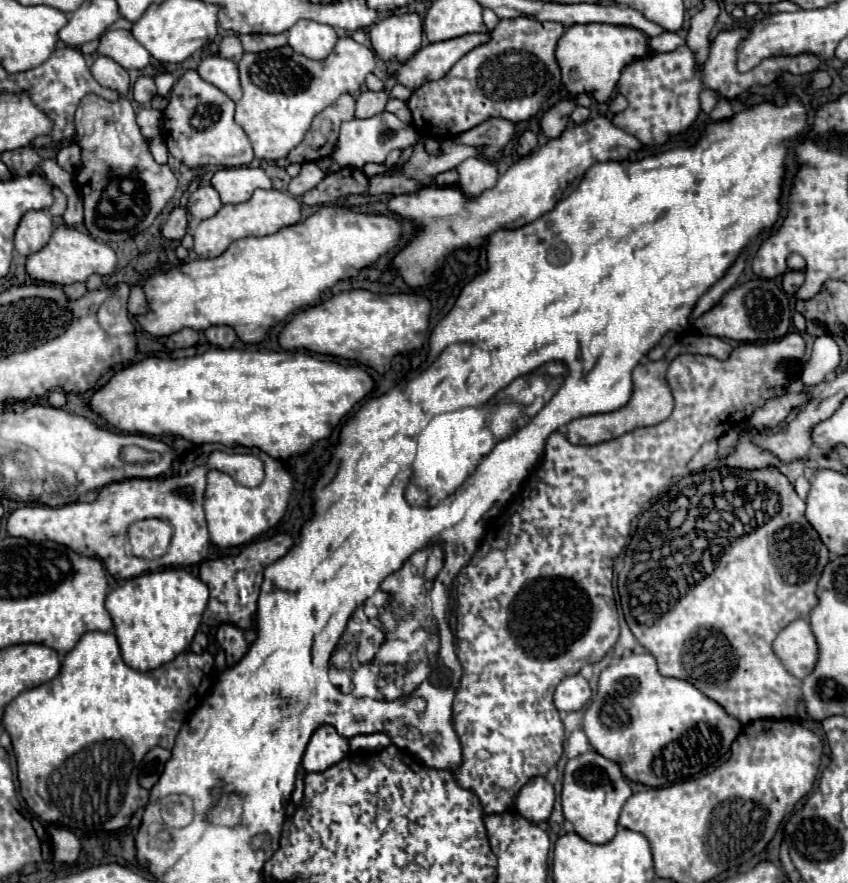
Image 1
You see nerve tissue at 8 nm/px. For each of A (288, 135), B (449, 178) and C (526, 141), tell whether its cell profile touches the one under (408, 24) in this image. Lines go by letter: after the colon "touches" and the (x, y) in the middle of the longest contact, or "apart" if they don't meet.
A: touches (374, 52)
B: apart
C: apart

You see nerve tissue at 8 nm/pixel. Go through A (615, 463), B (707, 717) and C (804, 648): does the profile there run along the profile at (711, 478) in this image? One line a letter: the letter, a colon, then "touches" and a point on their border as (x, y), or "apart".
A: touches (651, 505)
B: touches (695, 688)
C: touches (778, 656)

